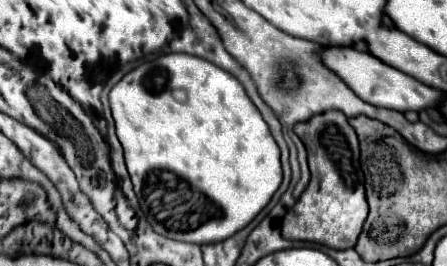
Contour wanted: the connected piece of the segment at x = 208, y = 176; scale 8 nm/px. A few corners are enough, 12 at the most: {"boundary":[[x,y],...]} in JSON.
{"boundary":[[185,53],[109,93],[151,227],[217,243],[281,185],[239,81]]}

